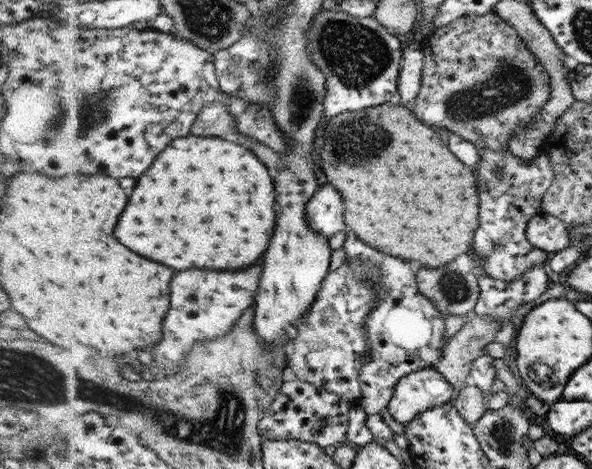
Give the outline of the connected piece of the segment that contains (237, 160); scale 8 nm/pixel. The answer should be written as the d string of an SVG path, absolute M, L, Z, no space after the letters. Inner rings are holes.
M191 134L175 139L167 152L158 156L155 168L151 168L141 180L119 222L117 236L129 248L135 248L141 256L171 264L177 270L207 268L207 270L243 270L257 265L266 257L277 226L275 212L276 181L269 168L249 148L223 140Z

